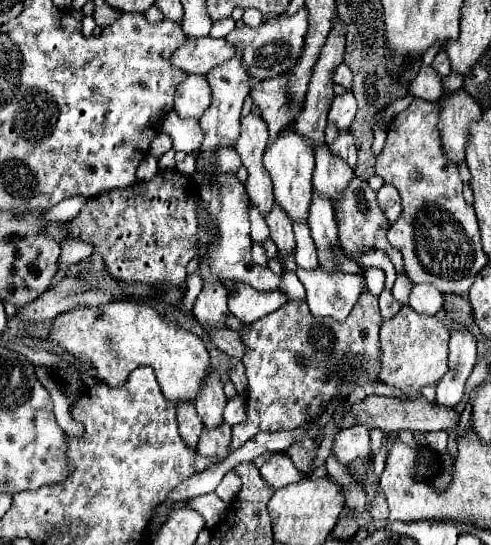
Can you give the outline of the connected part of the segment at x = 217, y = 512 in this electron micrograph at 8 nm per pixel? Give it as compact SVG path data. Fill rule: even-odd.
M208 493L208 495L198 495L194 499L188 499L184 501L186 507L190 509L196 509L204 521L206 521L206 527L212 529L216 527L216 523L220 523L220 519L224 519L224 515L228 513L228 503L224 503L222 499L218 499L214 493Z

